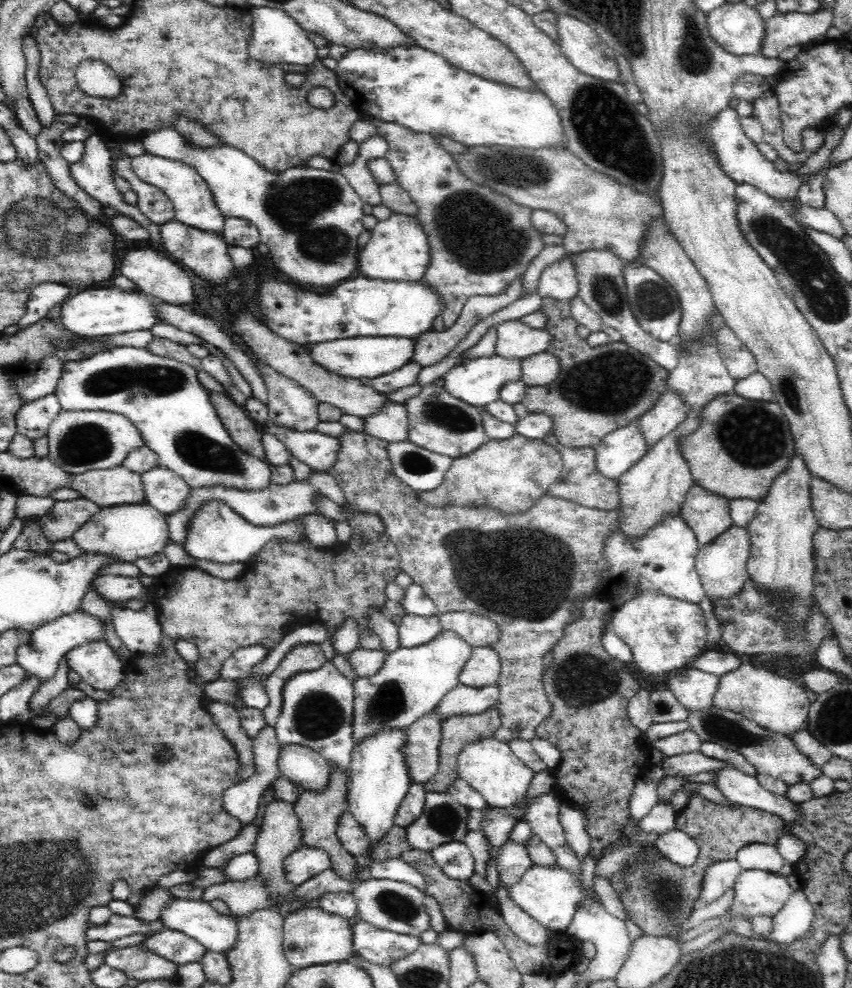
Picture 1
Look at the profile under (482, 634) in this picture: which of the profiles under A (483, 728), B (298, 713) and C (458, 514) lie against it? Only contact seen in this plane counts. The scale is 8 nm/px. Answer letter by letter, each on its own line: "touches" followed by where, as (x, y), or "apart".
A: apart
B: apart
C: touches (477, 614)

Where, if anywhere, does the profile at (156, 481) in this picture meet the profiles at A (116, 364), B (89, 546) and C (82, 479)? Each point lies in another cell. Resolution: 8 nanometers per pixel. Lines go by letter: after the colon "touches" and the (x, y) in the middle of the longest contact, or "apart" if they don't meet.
A: touches (177, 474)
B: touches (155, 508)
C: touches (143, 487)

